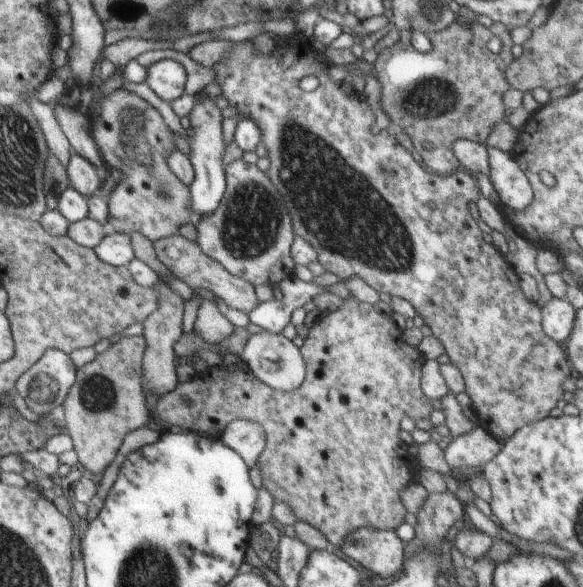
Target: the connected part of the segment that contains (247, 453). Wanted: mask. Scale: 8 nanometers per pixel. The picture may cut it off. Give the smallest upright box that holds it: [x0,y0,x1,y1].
[218,418,266,469]

